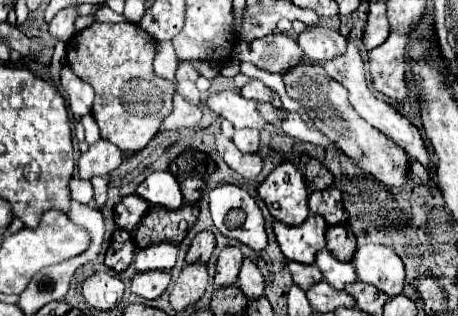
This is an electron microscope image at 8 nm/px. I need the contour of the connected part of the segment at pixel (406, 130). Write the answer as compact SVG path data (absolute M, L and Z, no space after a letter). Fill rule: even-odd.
M351 38L347 40L347 54L341 54L341 56L337 56L337 58L325 62L325 70L327 70L327 74L329 74L331 78L335 78L339 84L347 86L347 90L349 90L349 100L351 100L353 108L355 108L371 126L375 126L377 130L381 130L387 138L391 138L395 144L399 144L411 158L419 160L425 168L429 166L429 154L427 154L427 150L425 150L425 146L423 146L421 132L419 132L405 116L401 116L391 104L383 102L383 98L379 96L379 92L373 90L373 86L371 86L371 82L369 82L369 78L367 78L365 62L363 62L363 58L361 58L361 54L359 54L359 48L355 46L355 42L353 42Z

